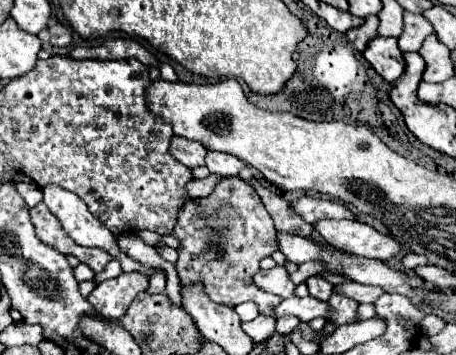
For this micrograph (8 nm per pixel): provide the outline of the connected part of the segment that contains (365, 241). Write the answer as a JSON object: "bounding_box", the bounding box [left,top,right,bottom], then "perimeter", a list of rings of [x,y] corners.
{"bounding_box":[315,219,401,259],"perimeter":[[[323,219],[315,223],[315,229],[335,249],[343,249],[359,257],[389,259],[391,255],[397,255],[401,249],[401,245],[393,237],[383,235],[359,221]]]}

